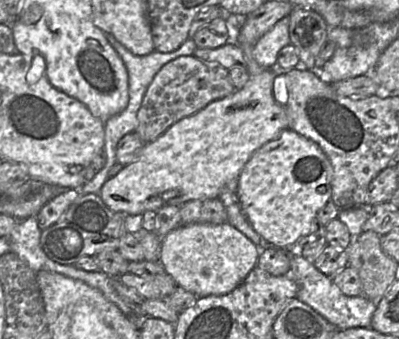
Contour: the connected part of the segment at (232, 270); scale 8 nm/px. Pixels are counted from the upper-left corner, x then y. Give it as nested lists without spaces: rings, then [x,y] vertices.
[[[228,223],[179,225],[161,242],[159,261],[178,286],[198,297],[225,295],[257,266],[260,248]]]

